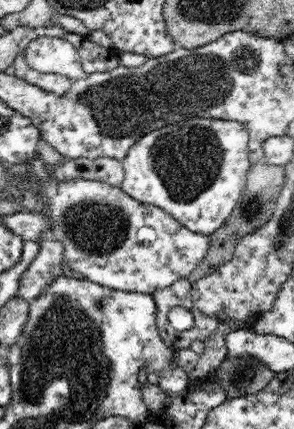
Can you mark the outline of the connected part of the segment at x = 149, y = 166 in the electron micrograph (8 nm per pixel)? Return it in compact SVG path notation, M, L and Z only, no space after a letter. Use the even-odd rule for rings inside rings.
M186 118L179 123L173 122L171 125L165 125L163 128L149 132L145 136L142 136L132 147L129 148L125 158L122 160L124 167L124 180L120 188L129 194L133 199L145 203L151 204L154 207L161 208L169 213L173 218L177 219L191 232L200 233L201 235L213 235L224 222L231 216L232 210L237 206L240 197L243 195L246 186L246 177L249 170L252 168L252 163L248 157L248 132L245 127L233 120L221 120L210 118Z

